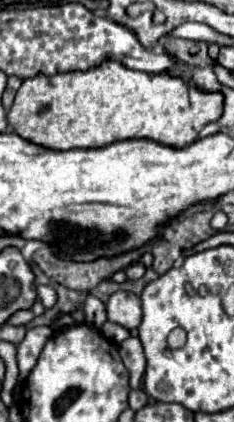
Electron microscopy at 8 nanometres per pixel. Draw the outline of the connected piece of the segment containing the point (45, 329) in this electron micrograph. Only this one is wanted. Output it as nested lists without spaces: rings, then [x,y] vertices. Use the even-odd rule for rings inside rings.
[[[36,326],[36,328],[28,328],[24,340],[16,346],[16,360],[18,360],[18,368],[20,368],[20,376],[18,380],[22,382],[30,368],[34,368],[46,340],[52,336],[52,328],[50,326]]]

